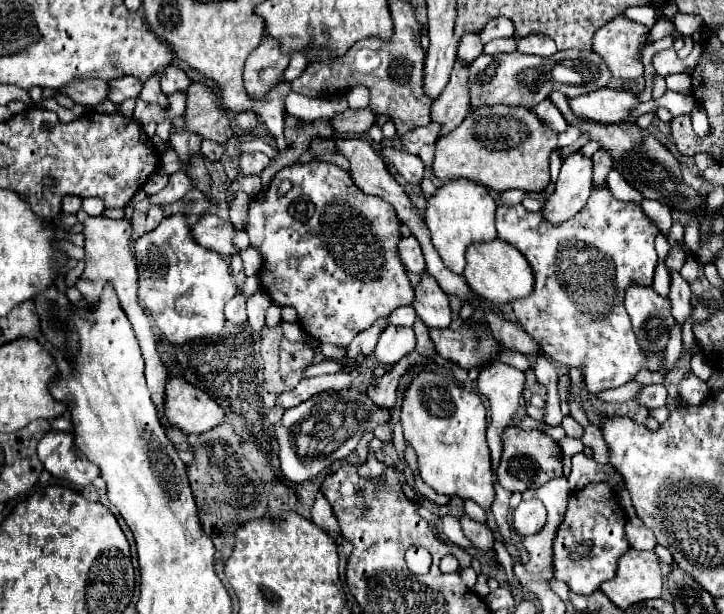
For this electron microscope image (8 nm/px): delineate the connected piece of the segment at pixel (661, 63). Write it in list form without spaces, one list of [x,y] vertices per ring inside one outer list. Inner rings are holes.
[[[695,44],[693,52],[687,58],[679,58],[677,52],[671,50],[663,50],[653,58],[653,66],[657,70],[657,74],[661,76],[669,76],[669,74],[681,74],[681,72],[693,72],[693,68],[699,64],[699,52],[705,52],[703,46]]]

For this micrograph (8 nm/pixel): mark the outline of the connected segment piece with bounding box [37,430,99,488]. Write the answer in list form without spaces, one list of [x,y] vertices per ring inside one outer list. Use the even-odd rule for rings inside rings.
[[[47,432],[37,446],[37,454],[51,476],[67,480],[79,488],[91,484],[99,476],[99,468],[89,462],[85,454],[79,454],[73,432]]]

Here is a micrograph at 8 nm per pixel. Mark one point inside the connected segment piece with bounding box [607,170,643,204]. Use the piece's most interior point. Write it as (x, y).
(619, 188)

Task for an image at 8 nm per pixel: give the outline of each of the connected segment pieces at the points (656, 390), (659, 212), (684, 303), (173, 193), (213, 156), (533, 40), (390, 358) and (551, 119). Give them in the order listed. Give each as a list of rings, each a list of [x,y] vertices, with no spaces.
[[[653,384],[653,386],[643,386],[639,390],[639,394],[635,396],[637,404],[645,406],[645,408],[659,408],[665,406],[665,398],[667,398],[667,390],[663,384]]]
[[[643,200],[643,202],[641,202],[641,210],[647,212],[647,218],[651,218],[651,222],[655,222],[655,224],[659,226],[659,232],[661,232],[663,236],[669,234],[671,224],[673,224],[669,206],[665,206],[665,204],[661,204],[661,202],[655,202],[655,200]]]
[[[671,270],[669,300],[671,300],[673,318],[679,324],[683,324],[691,314],[691,290],[689,290],[689,284],[681,278],[681,274],[677,270]]]
[[[181,170],[181,172],[171,174],[171,176],[169,176],[169,184],[167,184],[159,194],[149,196],[149,202],[151,202],[151,204],[159,204],[159,206],[173,204],[173,202],[177,202],[179,198],[183,198],[191,188],[193,188],[191,178]]]
[[[211,140],[201,142],[201,154],[211,162],[221,160],[221,156],[225,154],[225,148],[227,148],[227,144],[217,144],[217,142],[211,142]]]
[[[529,34],[523,38],[515,38],[517,40],[517,50],[523,54],[537,54],[537,56],[553,56],[557,52],[555,42],[543,34]]]
[[[387,326],[377,342],[375,358],[381,364],[397,364],[403,356],[411,354],[415,350],[415,334],[413,328],[403,326]]]
[[[543,100],[543,102],[539,102],[537,106],[531,108],[531,112],[537,114],[539,120],[541,120],[543,124],[551,126],[551,130],[555,130],[557,134],[563,132],[563,130],[567,130],[567,126],[569,126],[567,120],[563,118],[563,114],[559,112],[559,108],[557,108],[551,100]]]

